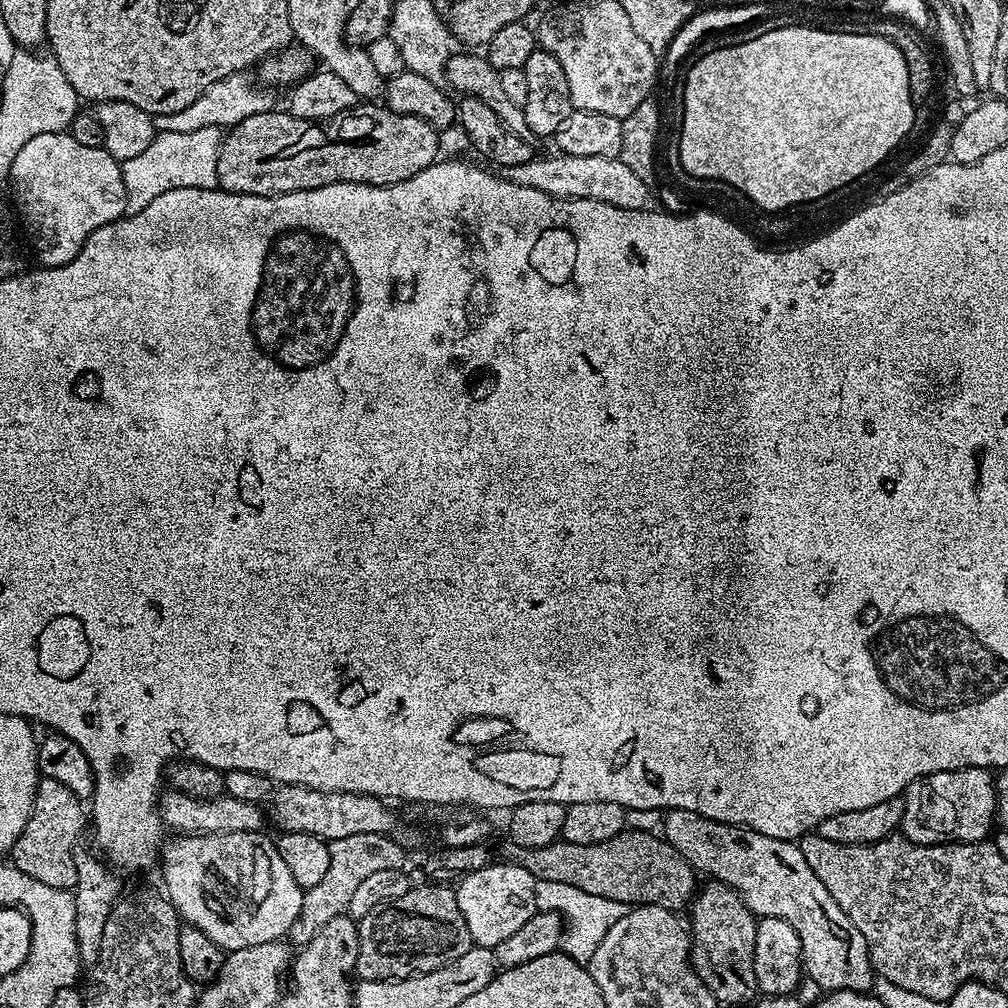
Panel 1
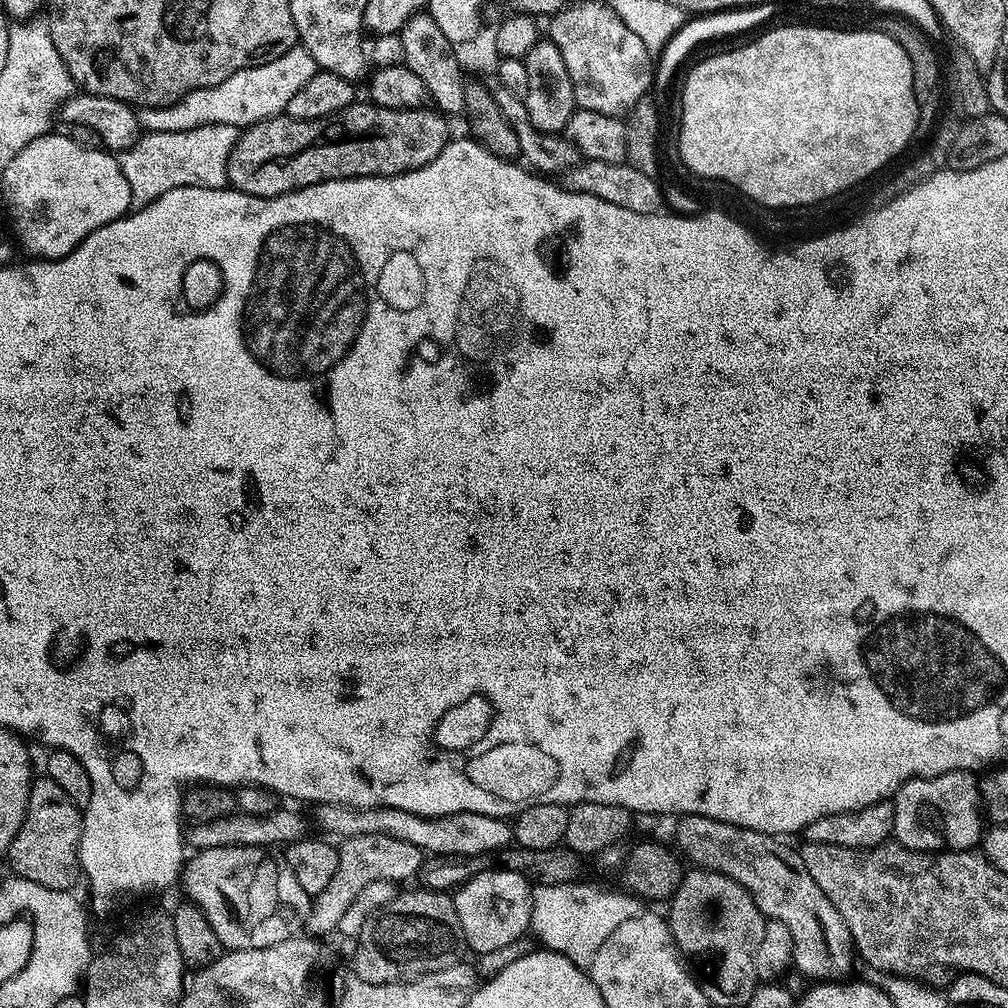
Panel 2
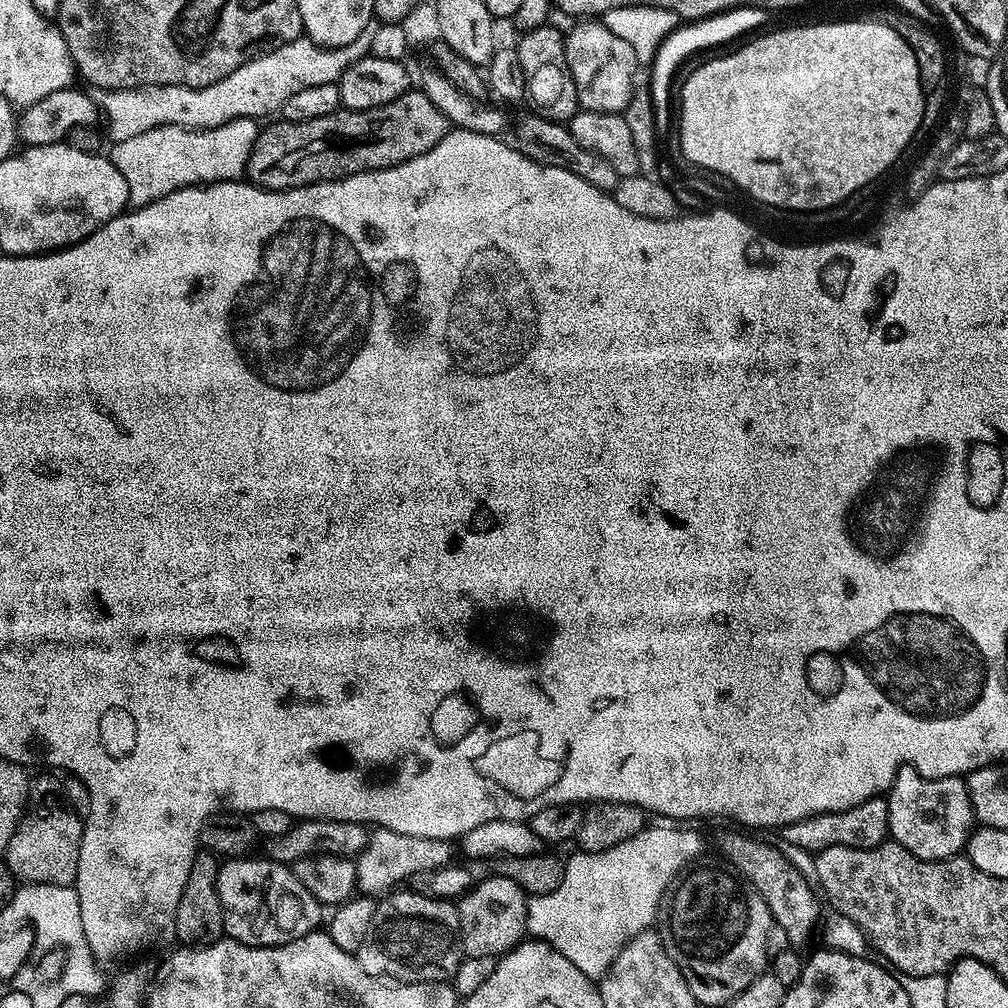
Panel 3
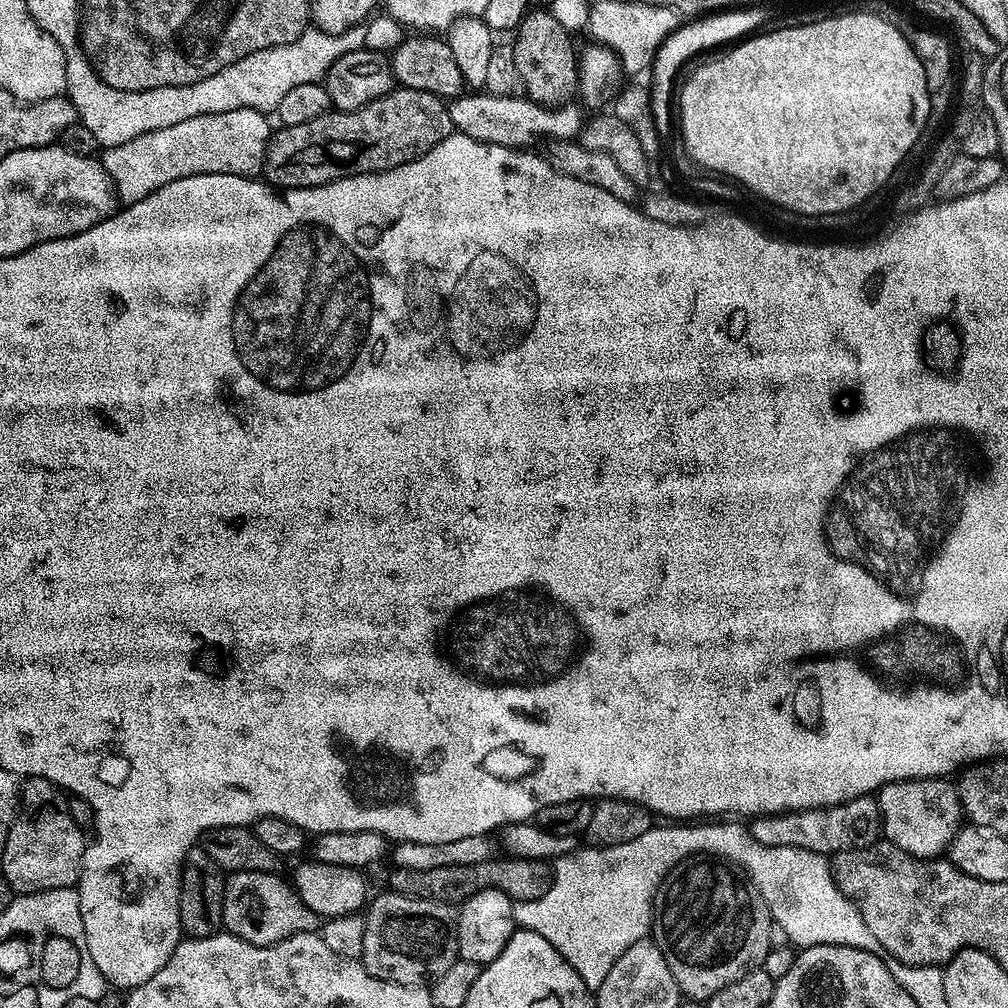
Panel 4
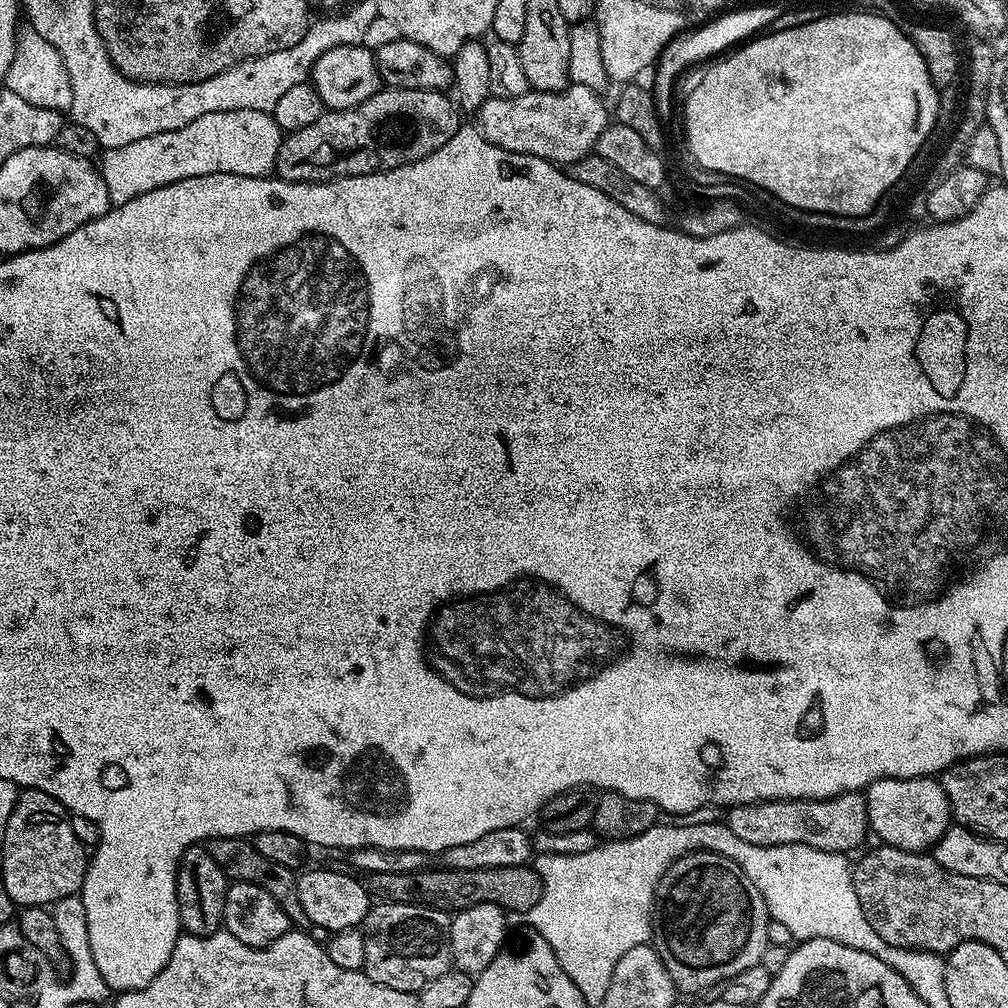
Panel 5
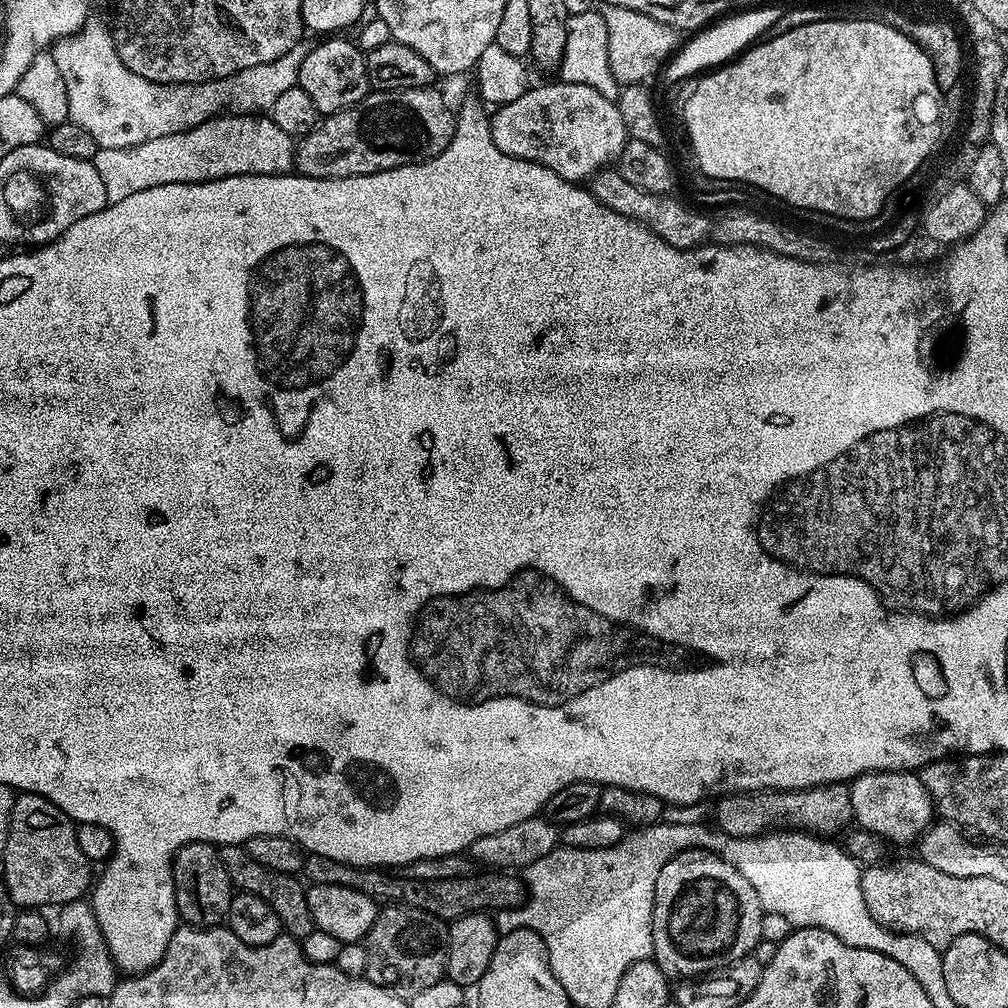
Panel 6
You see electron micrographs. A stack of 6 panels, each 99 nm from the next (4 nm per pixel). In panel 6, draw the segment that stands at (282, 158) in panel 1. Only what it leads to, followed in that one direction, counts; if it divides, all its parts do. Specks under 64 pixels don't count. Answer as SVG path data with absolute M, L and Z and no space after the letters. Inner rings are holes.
M429 86L427 88L372 90L369 91L368 95L365 96L355 108L345 108L343 112L334 112L325 115L323 119L317 123L316 127L299 141L294 161L295 171L302 176L313 176L314 178L322 178L323 180L337 180L338 178L346 178L347 176L365 176L366 174L374 174L375 172L385 172L391 168L406 166L407 164L421 164L423 160L431 160L432 157L442 154L442 150L446 150L446 146L450 146L450 142L456 133L457 113L454 111L454 108L451 108L451 106L444 101L443 94L435 92L434 89L435 87Z

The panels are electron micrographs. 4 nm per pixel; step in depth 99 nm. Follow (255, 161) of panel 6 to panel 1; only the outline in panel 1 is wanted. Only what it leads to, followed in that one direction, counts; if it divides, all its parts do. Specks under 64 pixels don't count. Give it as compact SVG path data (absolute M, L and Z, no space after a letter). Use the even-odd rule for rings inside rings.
M206 126L202 130L190 130L190 134L174 134L173 132L157 132L154 142L150 142L150 146L146 146L146 151L143 154L138 154L134 158L123 161L120 165L122 170L122 182L126 186L126 206L125 213L128 216L138 214L142 210L146 210L146 206L150 206L150 202L154 202L154 198L158 198L158 194L166 194L166 190L178 190L179 188L216 188L216 179L218 178L218 154L220 153L220 142L222 139L221 129L214 126Z

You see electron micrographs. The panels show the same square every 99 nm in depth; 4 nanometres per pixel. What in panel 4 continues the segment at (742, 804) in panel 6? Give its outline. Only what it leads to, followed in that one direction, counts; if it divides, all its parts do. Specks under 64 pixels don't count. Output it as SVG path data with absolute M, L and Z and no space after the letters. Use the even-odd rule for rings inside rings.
M875 795L859 796L844 804L829 808L808 808L804 812L777 812L775 816L757 816L751 821L750 836L767 848L801 848L819 856L834 857L846 850L862 850L881 839L884 823L880 817L880 802Z

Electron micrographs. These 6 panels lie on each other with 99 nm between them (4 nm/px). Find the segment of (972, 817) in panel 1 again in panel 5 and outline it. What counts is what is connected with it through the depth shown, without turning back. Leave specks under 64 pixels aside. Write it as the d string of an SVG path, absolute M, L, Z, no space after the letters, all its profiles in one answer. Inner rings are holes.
M930 776L885 778L869 784L863 793L868 815L868 827L881 845L927 853L953 823L952 807L939 779Z

